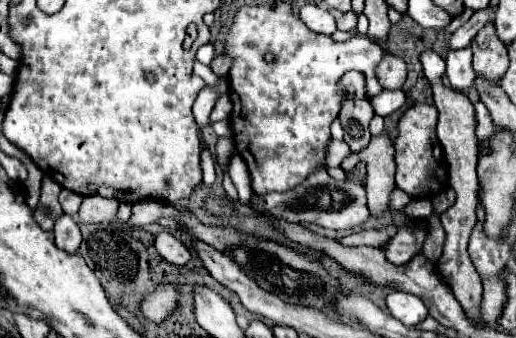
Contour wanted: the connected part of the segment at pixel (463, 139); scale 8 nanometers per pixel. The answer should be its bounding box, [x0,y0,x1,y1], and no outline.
[420,51,482,319]

